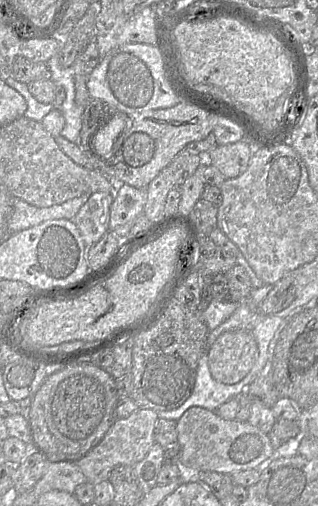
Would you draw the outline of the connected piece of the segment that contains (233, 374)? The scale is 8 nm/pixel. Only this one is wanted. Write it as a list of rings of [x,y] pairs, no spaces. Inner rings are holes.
[[[227,331],[209,349],[209,371],[215,380],[235,384],[248,374],[257,357],[258,346],[250,331]]]

